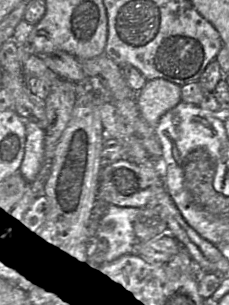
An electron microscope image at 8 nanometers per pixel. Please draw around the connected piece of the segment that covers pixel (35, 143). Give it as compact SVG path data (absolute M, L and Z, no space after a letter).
M24 121L26 130L25 152L19 168L19 173L26 181L36 179L44 163L45 129L33 121Z

